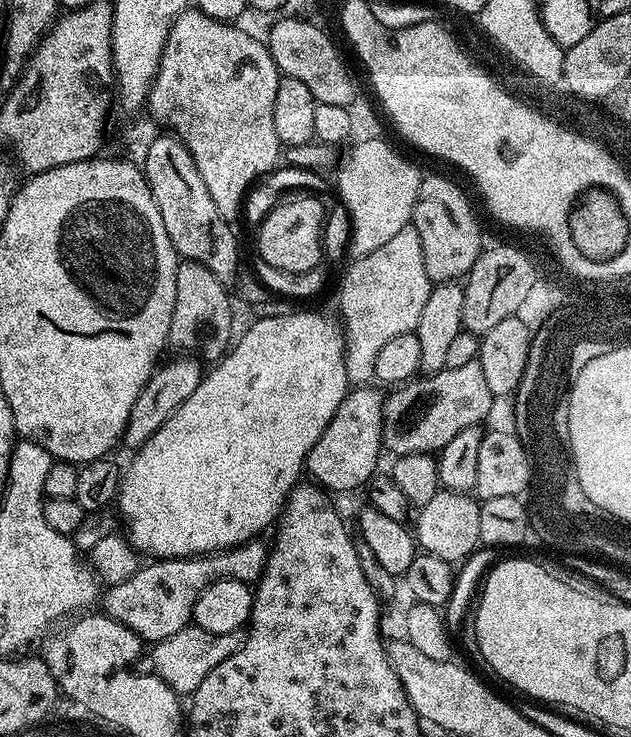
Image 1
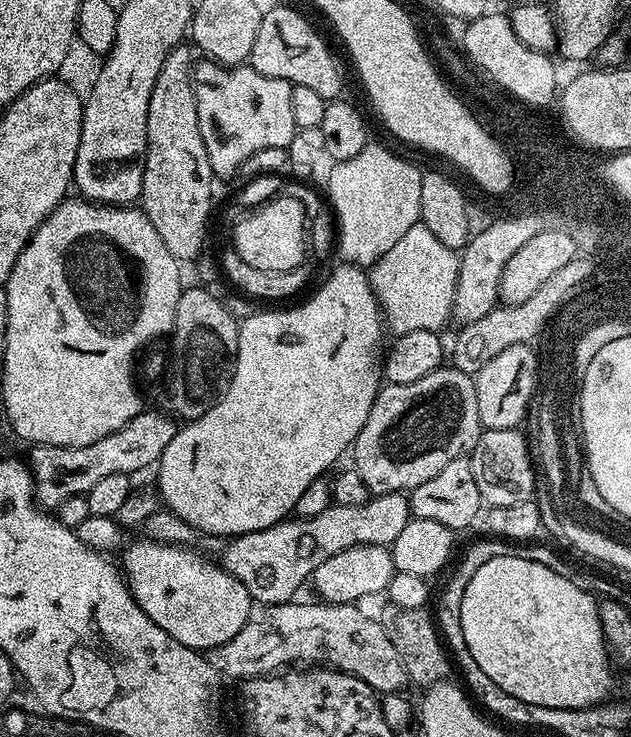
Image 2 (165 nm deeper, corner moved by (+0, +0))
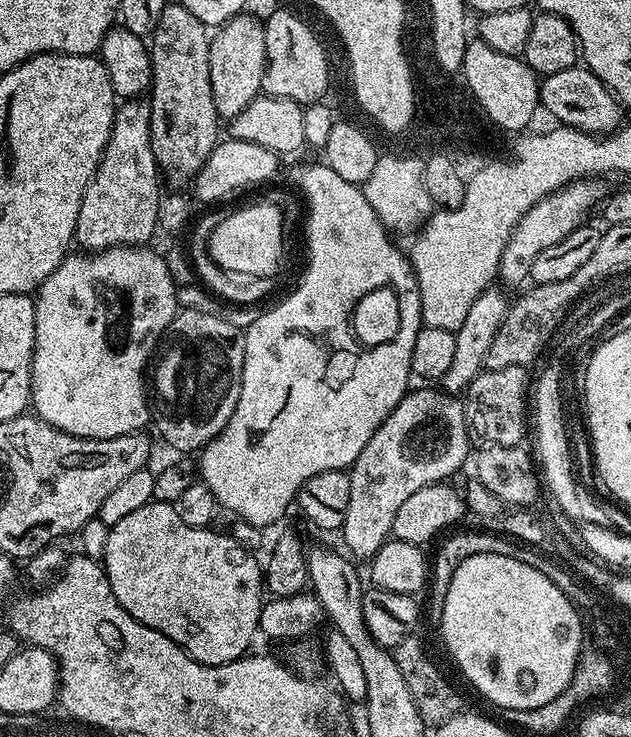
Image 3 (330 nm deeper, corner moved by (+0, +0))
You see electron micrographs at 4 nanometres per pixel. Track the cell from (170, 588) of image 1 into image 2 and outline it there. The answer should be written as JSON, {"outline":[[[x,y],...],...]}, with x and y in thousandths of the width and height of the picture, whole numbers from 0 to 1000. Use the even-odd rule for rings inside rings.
{"outline":[[[642,669],[591,672],[574,687],[526,684],[510,697],[458,703],[422,719],[403,719],[361,733],[352,768],[398,806],[406,820],[453,820],[517,757],[575,738],[618,741],[655,704],[653,681]]]}

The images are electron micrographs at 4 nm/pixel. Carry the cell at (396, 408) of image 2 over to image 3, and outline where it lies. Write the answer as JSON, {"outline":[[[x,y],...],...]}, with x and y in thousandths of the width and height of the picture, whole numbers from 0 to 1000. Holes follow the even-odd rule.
{"outline":[[[691,524],[659,525],[640,536],[605,578],[593,583],[593,594],[580,600],[580,611],[567,616],[556,632],[555,688],[548,691],[542,726],[544,742],[559,756],[594,754],[609,734],[620,729],[624,701],[650,670],[677,657],[708,653],[740,624],[743,628],[745,588],[735,543]]]}

